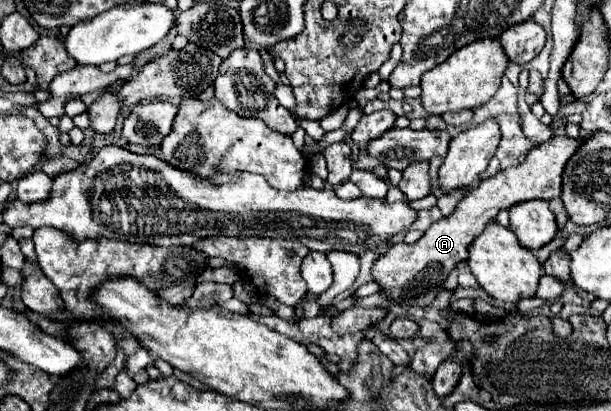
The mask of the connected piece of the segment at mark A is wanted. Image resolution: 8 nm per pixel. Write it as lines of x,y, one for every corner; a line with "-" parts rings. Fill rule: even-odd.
559,136
543,142
527,154
527,160
523,164
501,170
489,180
481,180
475,188
471,188
471,192
463,196
451,216
431,224
431,228
415,244
399,242
389,246
389,250
381,254
371,268
373,280
381,286
381,292
389,296
389,302
393,304
393,298
397,298
397,304
431,306
437,294
443,290
443,282
447,280
451,268
467,258
467,246
473,242
475,236
479,236
479,232
483,232
489,220
495,220
499,210
525,200
559,198
561,172
581,140
583,138
571,140
-
413,256
417,256
417,262
413,260

